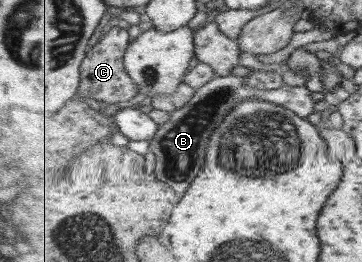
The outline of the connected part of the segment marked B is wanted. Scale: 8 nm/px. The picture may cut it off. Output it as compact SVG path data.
M240 76L216 77L206 85L197 88L197 93L191 101L170 115L170 119L161 126L156 138L150 143L152 151L158 155L156 159L157 179L170 184L181 197L205 167L206 151L213 134L224 123L231 111L240 106L241 102L246 101L274 103L294 111L300 118L312 115L315 104L306 86L296 87L285 83L278 89L264 90L249 86Z

